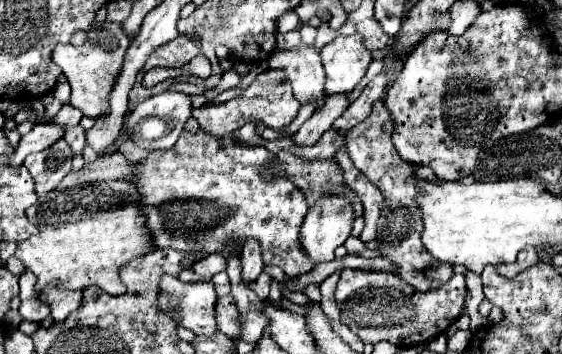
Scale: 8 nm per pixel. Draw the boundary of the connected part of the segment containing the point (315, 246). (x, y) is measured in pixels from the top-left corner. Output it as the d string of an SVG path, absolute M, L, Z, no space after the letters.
M325 195L307 211L301 227L303 249L315 263L333 261L333 251L347 241L353 221L353 207L345 197Z

